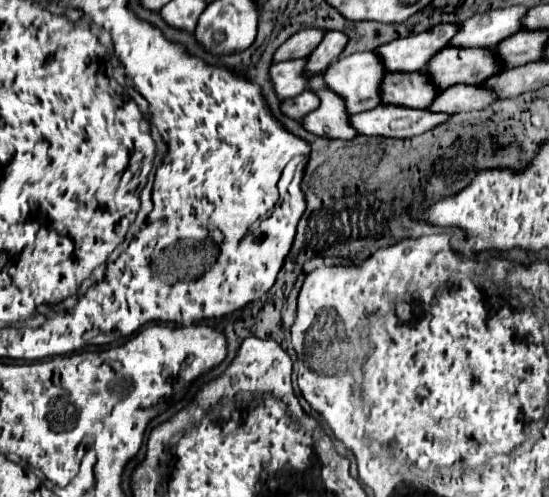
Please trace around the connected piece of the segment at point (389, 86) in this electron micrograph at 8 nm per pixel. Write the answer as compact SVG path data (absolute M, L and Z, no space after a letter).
M422 72L388 74L380 90L384 90L384 102L408 108L428 108L438 94L430 78Z

